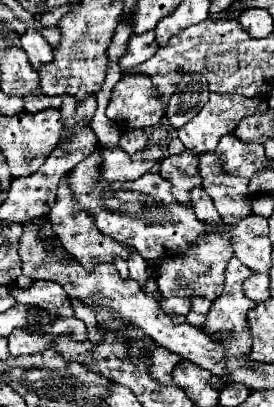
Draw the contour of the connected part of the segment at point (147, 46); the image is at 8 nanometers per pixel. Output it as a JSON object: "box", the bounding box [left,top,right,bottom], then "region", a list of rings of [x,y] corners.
{"box":[118,32,158,74],"region":[[[146,32],[146,34],[134,34],[134,40],[130,40],[130,48],[126,52],[126,56],[118,62],[120,70],[124,74],[128,74],[128,70],[136,68],[138,64],[146,62],[150,56],[154,56],[154,52],[158,50],[158,44],[154,40],[154,32]]]}

